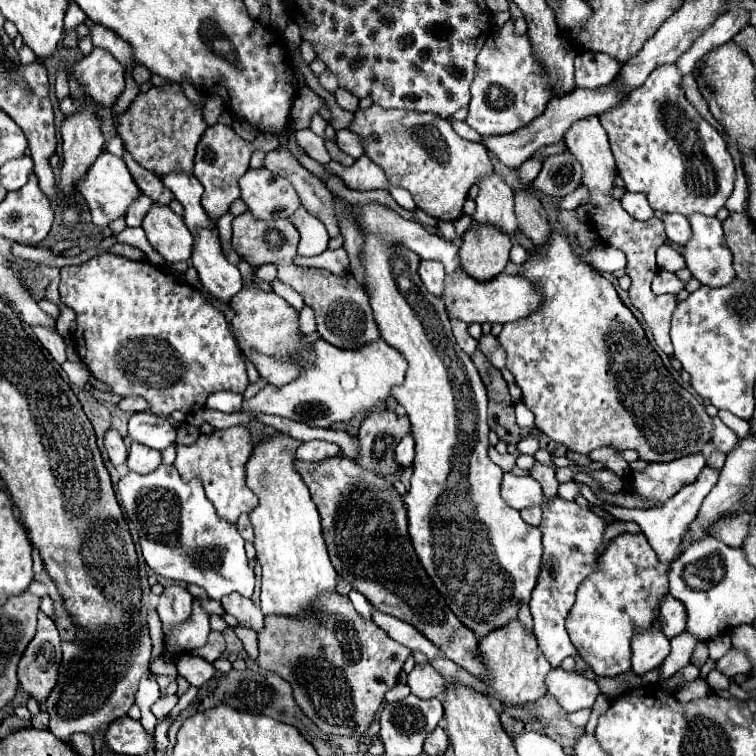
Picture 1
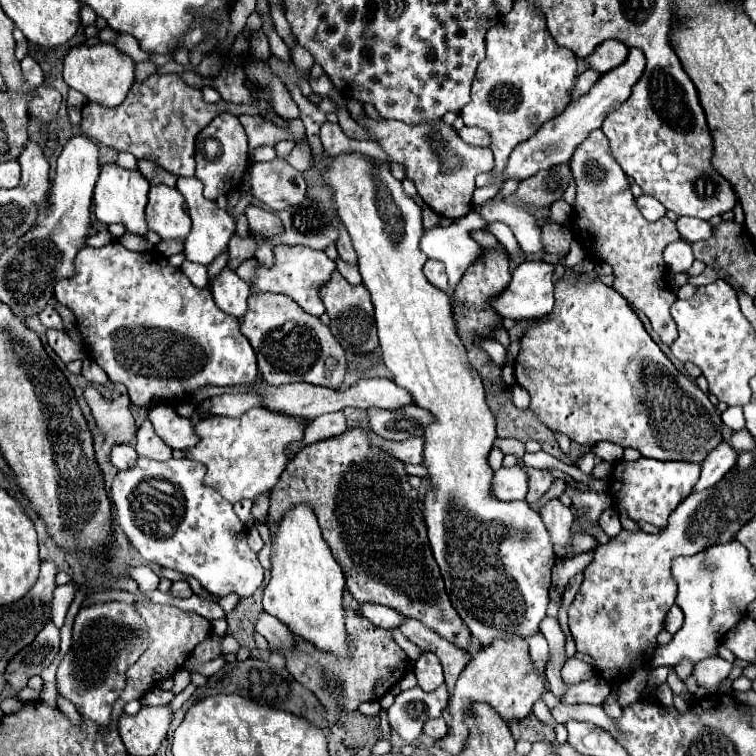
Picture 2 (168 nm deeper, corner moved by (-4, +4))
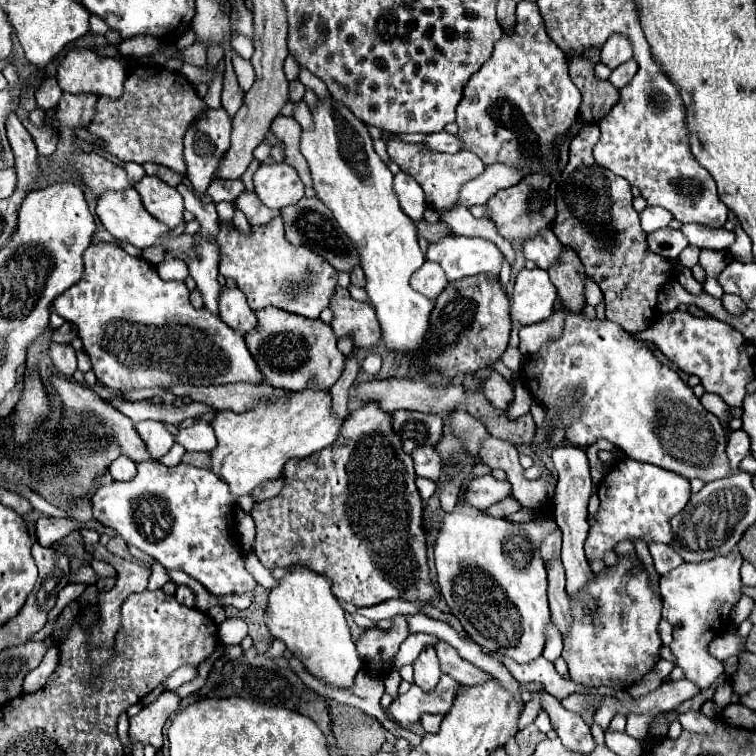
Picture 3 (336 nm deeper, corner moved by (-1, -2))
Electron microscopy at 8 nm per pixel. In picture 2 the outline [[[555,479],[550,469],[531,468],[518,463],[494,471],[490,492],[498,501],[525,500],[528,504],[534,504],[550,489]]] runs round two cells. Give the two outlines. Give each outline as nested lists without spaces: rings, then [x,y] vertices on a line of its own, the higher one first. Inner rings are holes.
[[[520,463],[510,468],[497,469],[493,473],[493,479],[490,480],[490,492],[498,501],[524,500],[527,491],[528,477],[521,469]]]
[[[520,463],[520,466],[525,472],[526,477],[528,477],[528,491],[524,500],[528,504],[534,504],[550,489],[551,484],[556,478],[551,475],[550,469],[526,467],[522,463]]]

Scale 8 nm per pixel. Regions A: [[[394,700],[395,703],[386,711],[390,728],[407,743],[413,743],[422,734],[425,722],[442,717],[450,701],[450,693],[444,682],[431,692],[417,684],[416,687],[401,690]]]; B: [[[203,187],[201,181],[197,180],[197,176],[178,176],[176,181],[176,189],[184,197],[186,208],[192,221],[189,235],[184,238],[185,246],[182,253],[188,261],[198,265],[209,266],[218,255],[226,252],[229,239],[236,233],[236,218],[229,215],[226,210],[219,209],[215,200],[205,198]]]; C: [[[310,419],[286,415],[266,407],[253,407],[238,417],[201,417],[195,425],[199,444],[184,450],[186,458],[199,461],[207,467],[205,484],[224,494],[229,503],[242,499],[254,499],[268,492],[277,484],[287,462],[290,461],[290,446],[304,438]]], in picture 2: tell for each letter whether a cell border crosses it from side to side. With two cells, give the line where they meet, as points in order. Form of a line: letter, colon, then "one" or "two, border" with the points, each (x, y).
A: one
B: one
C: one

